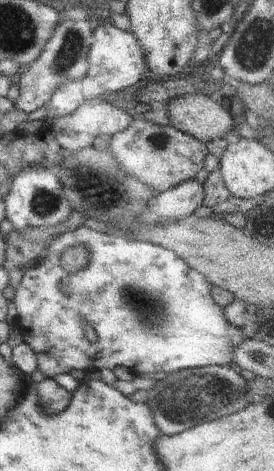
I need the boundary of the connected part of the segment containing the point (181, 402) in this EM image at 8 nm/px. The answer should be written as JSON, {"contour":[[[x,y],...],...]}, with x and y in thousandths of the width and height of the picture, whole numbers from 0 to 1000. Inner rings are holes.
{"contour":[[[774,775],[613,792],[540,828],[536,860],[555,868],[562,896],[599,924],[639,924],[745,896],[803,892],[901,858],[938,851],[905,826],[905,815],[847,775]]]}

